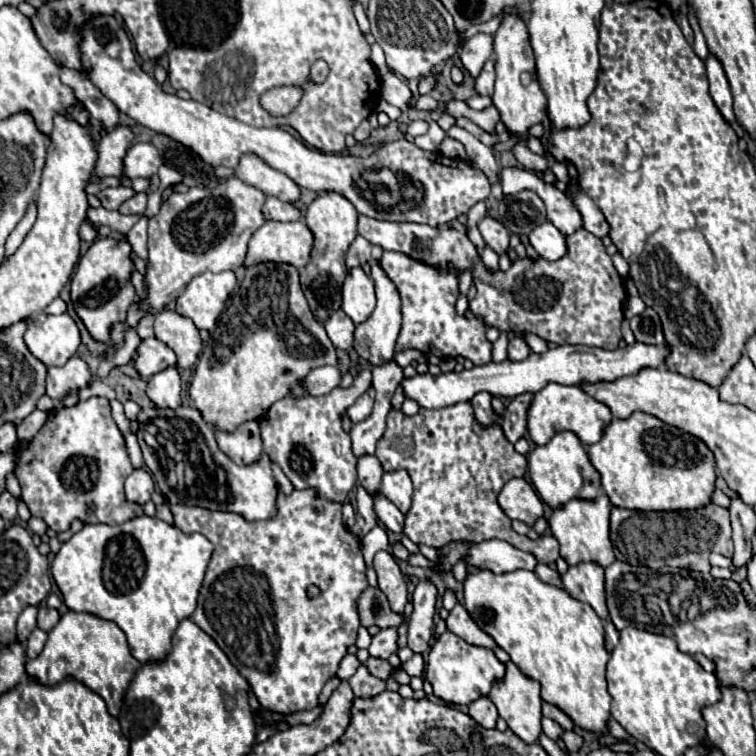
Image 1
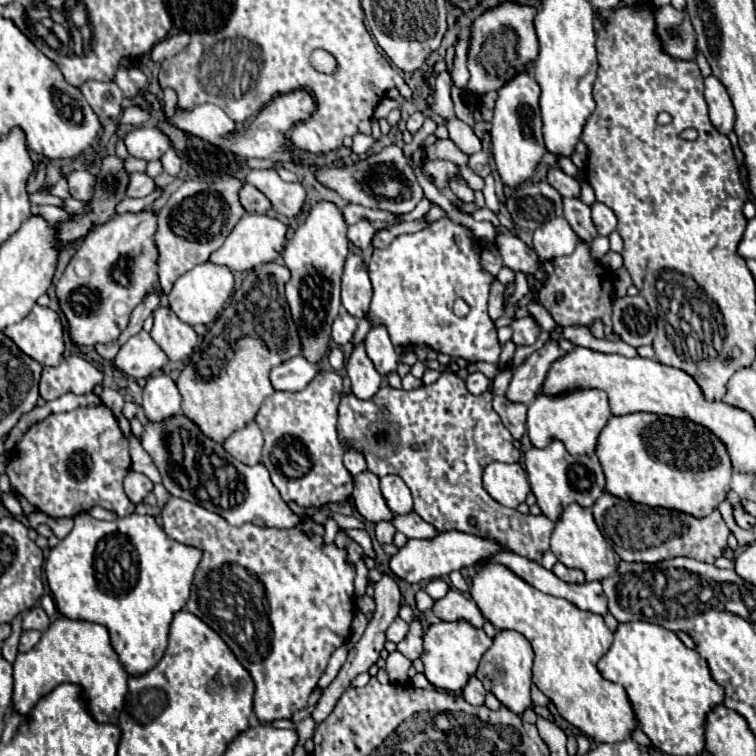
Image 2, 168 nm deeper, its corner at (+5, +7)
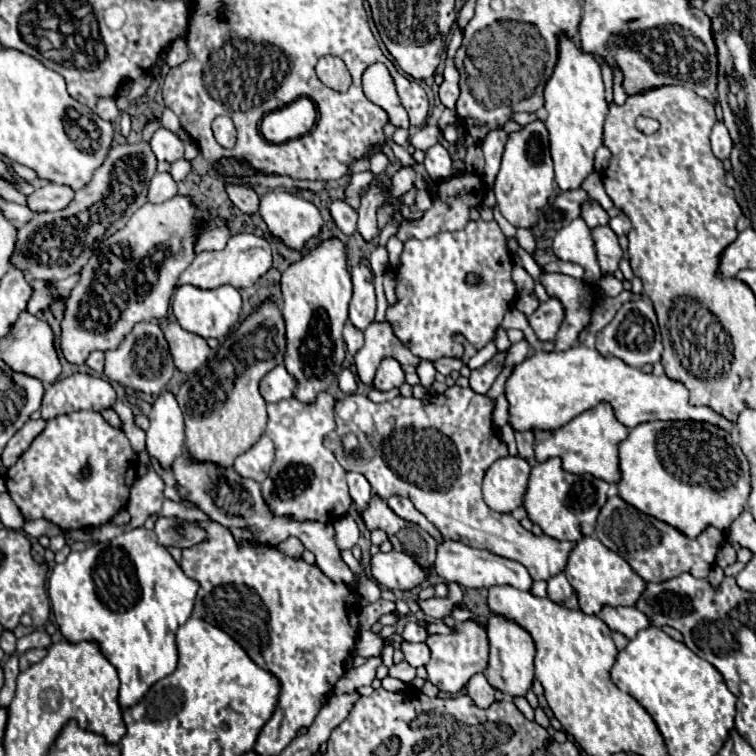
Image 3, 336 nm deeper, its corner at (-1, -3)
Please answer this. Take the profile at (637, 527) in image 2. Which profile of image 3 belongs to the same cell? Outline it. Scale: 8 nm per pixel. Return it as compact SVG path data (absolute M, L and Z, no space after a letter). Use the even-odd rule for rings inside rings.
M611 494L605 502L605 506L599 512L595 536L605 544L609 550L617 552L621 558L629 562L629 566L645 580L645 582L663 582L671 580L683 572L695 576L695 578L707 578L715 564L715 554L719 546L725 542L725 536L717 528L707 528L697 538L683 536L677 528L647 516L621 500L617 494Z

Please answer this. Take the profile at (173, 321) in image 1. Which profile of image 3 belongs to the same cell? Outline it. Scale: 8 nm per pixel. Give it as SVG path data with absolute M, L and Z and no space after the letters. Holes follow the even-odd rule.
M177 322L167 324L163 332L169 342L169 352L179 372L191 374L207 364L212 350L207 346L205 338L183 330Z

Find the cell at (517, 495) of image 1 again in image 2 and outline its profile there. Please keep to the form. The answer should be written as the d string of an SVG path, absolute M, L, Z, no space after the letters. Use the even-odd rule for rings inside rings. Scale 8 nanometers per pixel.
M491 462L483 474L483 486L501 506L517 508L531 492L525 470L519 464Z

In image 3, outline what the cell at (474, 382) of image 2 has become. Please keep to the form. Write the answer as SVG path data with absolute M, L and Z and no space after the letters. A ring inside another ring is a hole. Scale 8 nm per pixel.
M497 352L485 366L481 366L477 370L471 370L469 386L475 392L485 394L491 388L491 384L495 382L495 378L501 374L501 370L505 366L505 356L507 356L507 352Z

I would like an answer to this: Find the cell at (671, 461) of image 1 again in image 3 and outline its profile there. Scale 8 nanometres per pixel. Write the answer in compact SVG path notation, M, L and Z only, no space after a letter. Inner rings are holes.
M643 422L635 426L629 432L629 438L619 444L619 468L619 496L641 512L677 528L687 538L699 536L709 526L727 530L729 524L745 510L747 496L751 492L751 472L743 450L731 432L709 422Z

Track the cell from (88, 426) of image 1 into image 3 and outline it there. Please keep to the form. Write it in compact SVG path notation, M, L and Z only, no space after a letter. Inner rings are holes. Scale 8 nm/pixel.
M81 410L81 412L71 412L71 414L63 414L63 416L57 416L57 418L47 420L45 430L31 442L31 446L29 446L29 448L19 456L19 460L7 470L7 474L5 474L5 484L7 484L9 496L11 496L11 498L15 500L15 504L19 506L19 510L21 510L25 522L45 518L45 520L53 522L55 526L59 526L61 530L77 530L77 528L87 528L87 526L99 528L99 526L111 522L111 518L127 504L127 500L129 500L129 488L131 488L131 484L135 482L135 478L137 478L137 454L135 454L135 450L131 448L131 444L129 444L127 436L123 434L123 430L111 428L111 426L103 420L103 416L101 416L99 412L85 412L85 410Z

